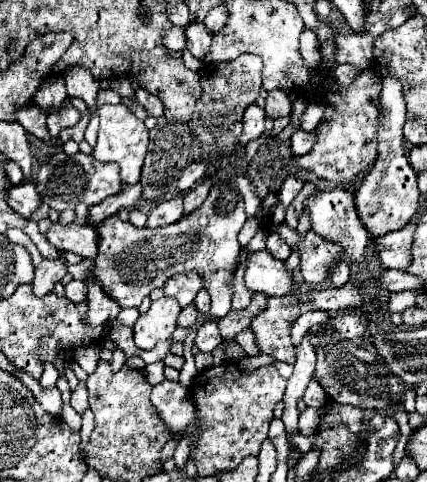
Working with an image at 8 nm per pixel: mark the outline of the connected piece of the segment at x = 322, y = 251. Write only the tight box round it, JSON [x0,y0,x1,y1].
[277,224,341,284]

